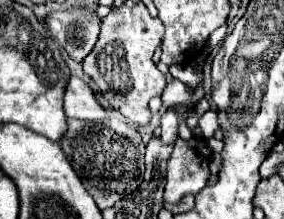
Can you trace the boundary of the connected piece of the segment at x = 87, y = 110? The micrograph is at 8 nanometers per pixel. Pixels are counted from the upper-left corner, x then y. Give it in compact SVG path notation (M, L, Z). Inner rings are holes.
M70 77L70 83L64 95L64 111L66 111L66 117L84 119L84 121L104 121L106 119L106 111L96 101L92 87L78 77Z

